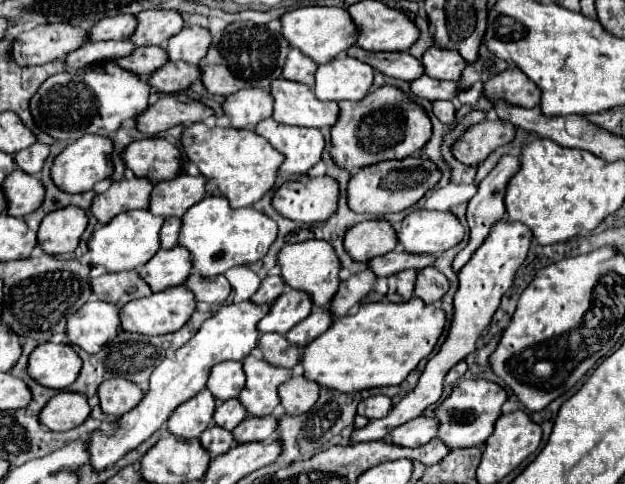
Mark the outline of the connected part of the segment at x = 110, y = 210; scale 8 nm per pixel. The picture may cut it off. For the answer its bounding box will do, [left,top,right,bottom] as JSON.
[91,178,153,224]

